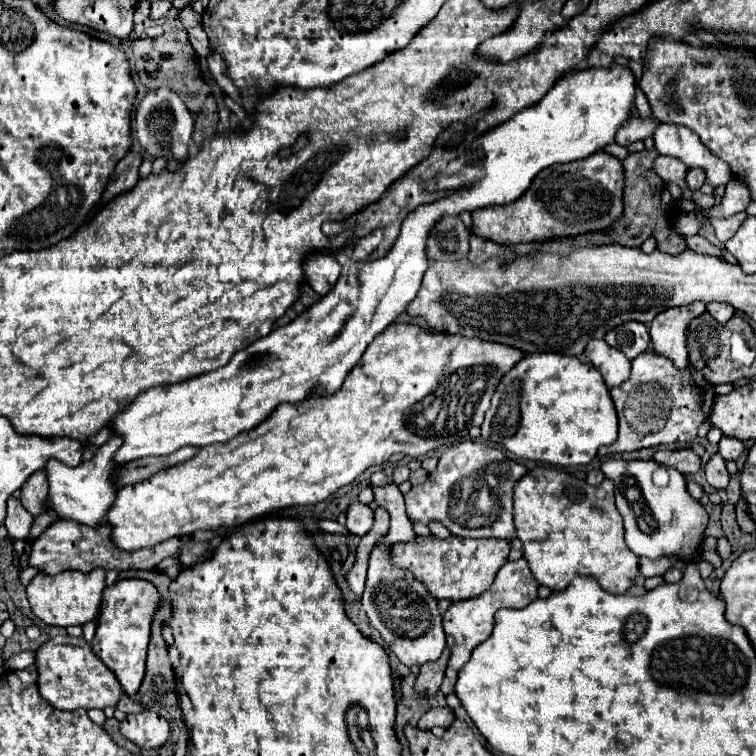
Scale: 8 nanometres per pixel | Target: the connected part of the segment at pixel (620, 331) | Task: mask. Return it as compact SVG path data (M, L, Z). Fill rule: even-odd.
M627 322L627 324L619 324L611 332L607 332L605 342L609 346L617 348L619 352L623 352L629 360L633 360L637 354L641 354L649 348L651 340L649 340L649 332L647 332L645 324Z

